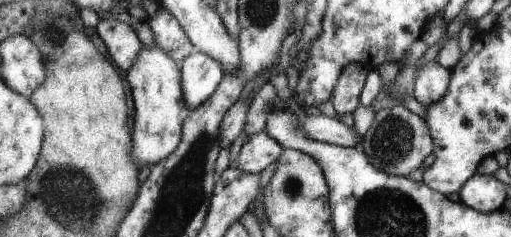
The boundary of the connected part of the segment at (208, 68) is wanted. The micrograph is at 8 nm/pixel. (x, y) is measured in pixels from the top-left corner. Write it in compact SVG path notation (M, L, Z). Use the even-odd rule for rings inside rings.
M199 50L181 63L184 100L189 111L211 99L226 76L223 66Z

